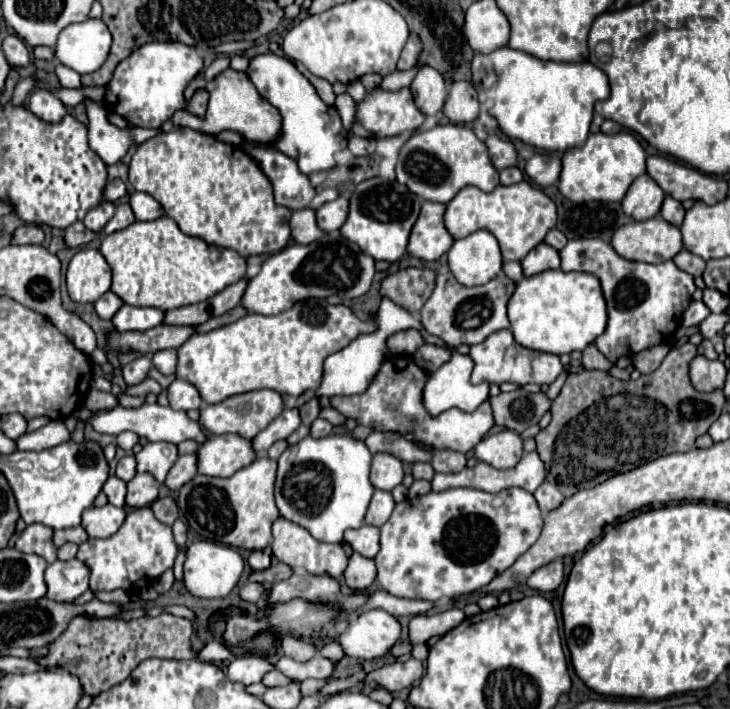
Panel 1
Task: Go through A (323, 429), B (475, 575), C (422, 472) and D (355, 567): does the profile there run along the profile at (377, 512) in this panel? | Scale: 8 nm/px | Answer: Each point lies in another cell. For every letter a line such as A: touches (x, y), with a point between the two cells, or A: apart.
A: apart
B: touches (389, 516)
C: apart
D: apart

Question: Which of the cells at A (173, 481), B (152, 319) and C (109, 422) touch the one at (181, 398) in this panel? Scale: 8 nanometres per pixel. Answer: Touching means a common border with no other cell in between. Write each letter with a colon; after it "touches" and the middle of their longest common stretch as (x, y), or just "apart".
A: apart
B: apart
C: touches (176, 409)

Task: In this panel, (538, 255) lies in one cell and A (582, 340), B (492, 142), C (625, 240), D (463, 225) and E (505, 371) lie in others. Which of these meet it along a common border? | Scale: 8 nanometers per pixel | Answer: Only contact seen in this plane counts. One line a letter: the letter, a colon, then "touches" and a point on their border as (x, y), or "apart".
A: touches (542, 271)
B: apart
C: apart
D: touches (531, 249)
E: apart

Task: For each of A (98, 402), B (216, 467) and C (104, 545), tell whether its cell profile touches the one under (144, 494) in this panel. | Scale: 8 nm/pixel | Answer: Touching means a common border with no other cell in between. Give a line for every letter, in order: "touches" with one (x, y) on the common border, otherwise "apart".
A: apart
B: apart
C: touches (140, 507)

